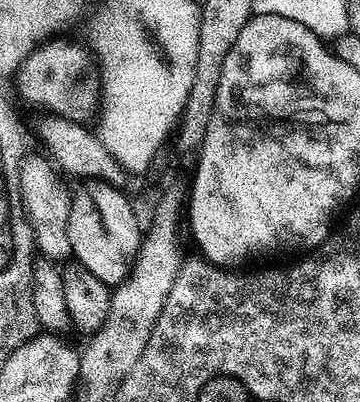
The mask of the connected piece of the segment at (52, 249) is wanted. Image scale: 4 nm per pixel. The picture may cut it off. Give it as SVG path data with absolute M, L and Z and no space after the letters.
M44 154L26 155L19 170L19 190L25 207L25 217L33 227L33 243L36 251L46 260L65 262L71 256L71 238L67 238L67 218L71 214L71 188L64 184L62 173L56 164Z

